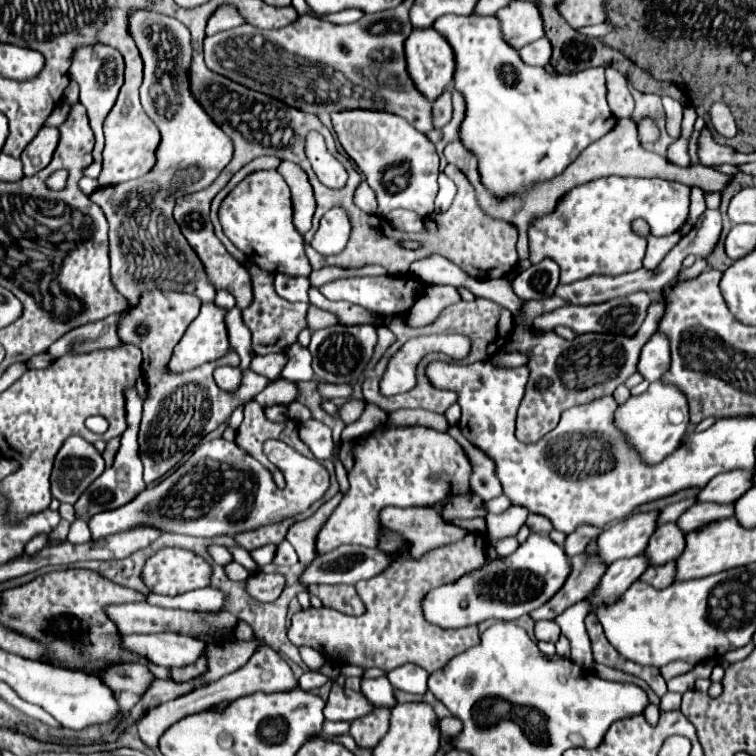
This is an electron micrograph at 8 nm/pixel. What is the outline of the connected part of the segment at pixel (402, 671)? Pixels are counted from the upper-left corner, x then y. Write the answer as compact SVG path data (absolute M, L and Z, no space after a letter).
M402 664L394 670L390 670L386 676L394 688L410 692L410 694L424 694L428 690L428 686L426 686L428 672L416 664Z

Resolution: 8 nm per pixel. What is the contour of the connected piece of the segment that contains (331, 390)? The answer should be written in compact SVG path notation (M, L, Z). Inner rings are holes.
M318 382L318 392L324 400L332 400L332 398L350 398L352 388L348 384L326 384L326 382Z

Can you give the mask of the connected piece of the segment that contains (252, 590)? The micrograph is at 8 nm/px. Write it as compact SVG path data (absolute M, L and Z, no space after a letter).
M254 572L246 580L246 590L252 598L260 602L272 602L280 596L284 588L284 576L280 574L264 574L264 572Z

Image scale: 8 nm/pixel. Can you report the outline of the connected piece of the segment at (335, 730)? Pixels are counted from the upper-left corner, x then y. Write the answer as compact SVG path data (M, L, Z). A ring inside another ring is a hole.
M326 720L322 734L324 734L324 736L340 736L340 734L346 734L348 728L350 728L348 722L328 722L328 720Z

